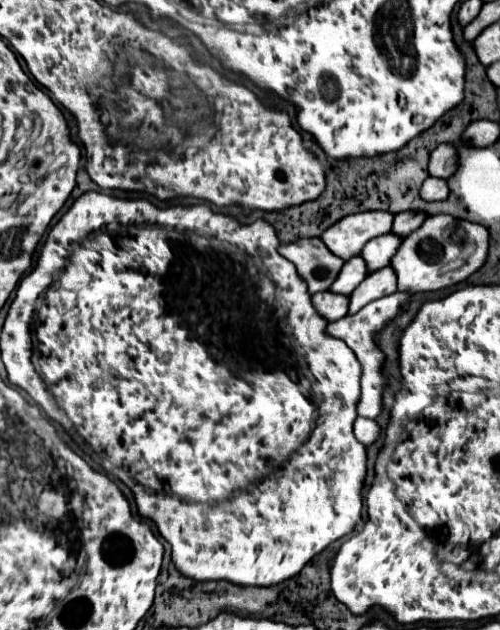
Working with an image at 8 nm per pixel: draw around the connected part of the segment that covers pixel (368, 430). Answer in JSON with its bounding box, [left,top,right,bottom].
[355,417,381,445]

